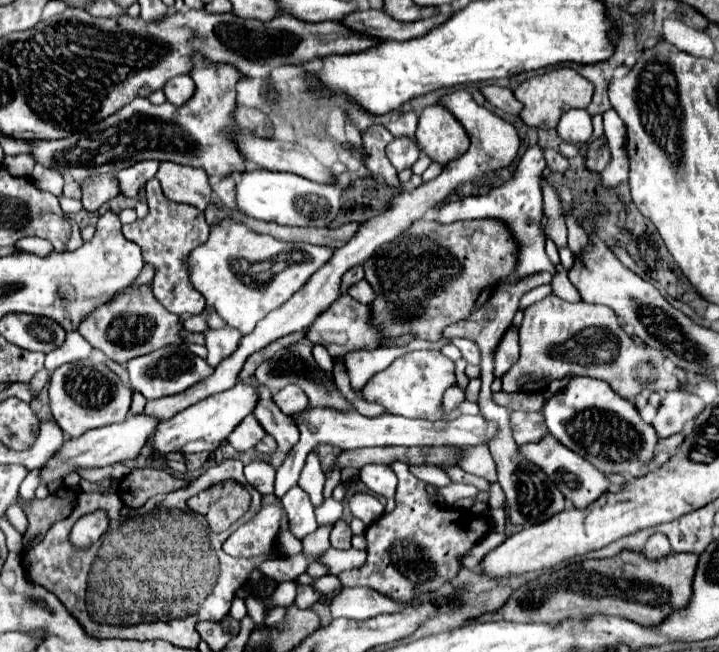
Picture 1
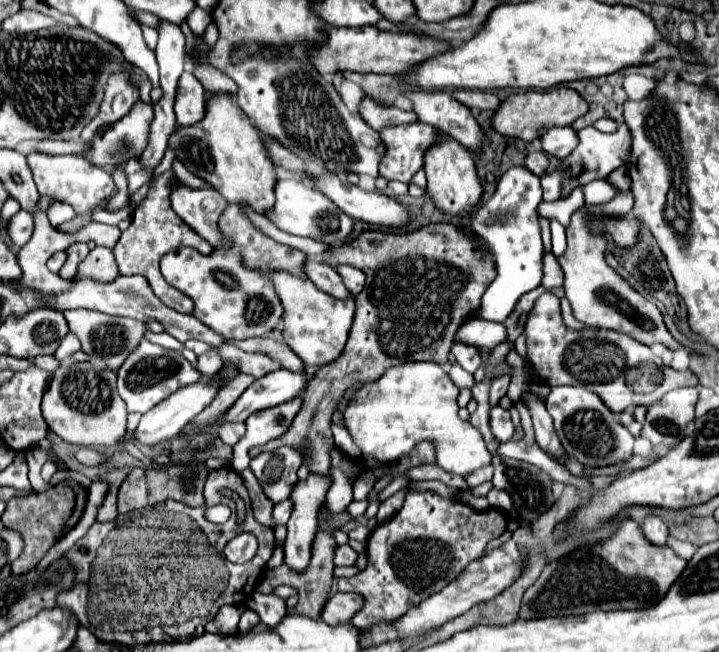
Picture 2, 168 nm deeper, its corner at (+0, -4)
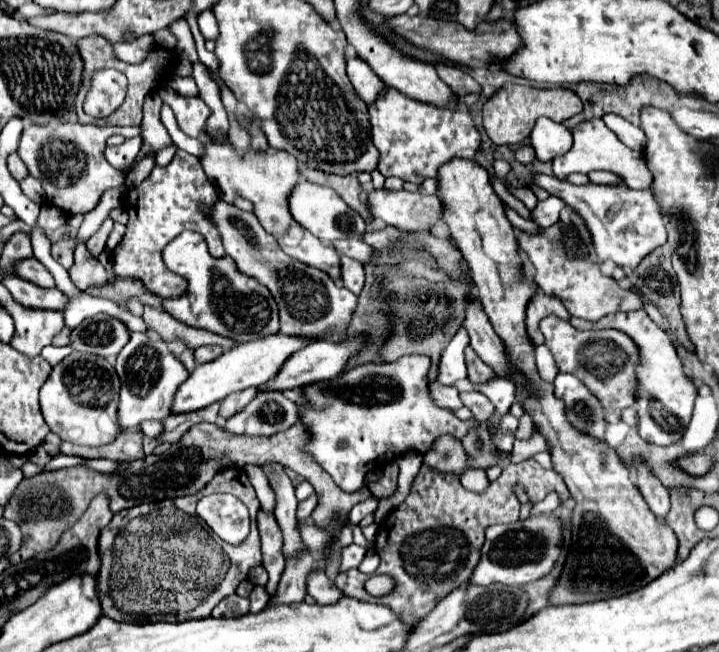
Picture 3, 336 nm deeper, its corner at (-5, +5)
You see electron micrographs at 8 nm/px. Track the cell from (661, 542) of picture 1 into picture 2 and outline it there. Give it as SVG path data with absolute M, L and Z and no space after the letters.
M649 516L645 520L645 526L643 526L643 534L645 538L653 544L653 546L665 546L667 544L667 536L669 536L669 530L665 526L665 522L657 516Z

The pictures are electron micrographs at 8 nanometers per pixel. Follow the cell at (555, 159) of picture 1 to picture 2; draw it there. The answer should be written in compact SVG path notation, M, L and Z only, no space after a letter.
M539 150L539 152L531 152L531 154L527 154L527 158L525 158L525 166L533 172L533 174L537 174L537 176L543 176L547 170L549 170L549 156L543 152L543 150Z

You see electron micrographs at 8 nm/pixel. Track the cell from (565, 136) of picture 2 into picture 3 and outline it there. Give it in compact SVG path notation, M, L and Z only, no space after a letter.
M542 117L536 121L530 133L530 145L534 147L538 161L552 161L554 157L570 151L572 133L562 123Z

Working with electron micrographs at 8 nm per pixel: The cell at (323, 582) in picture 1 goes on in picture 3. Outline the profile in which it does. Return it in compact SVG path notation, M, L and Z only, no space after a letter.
M258 565L256 569L250 569L248 573L248 579L254 583L254 585L266 585L268 583L268 573L262 565Z

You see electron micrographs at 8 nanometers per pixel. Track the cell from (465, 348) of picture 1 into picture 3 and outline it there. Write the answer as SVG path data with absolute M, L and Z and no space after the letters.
M470 345L466 347L464 355L466 355L466 367L468 367L468 381L472 385L482 385L496 379L494 369L490 369L480 357L476 357L476 351Z

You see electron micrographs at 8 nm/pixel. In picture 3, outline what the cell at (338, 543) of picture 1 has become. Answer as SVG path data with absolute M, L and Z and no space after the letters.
M348 545L342 549L342 563L340 563L340 569L338 573L344 573L344 571L350 571L350 569L356 569L364 555L366 555L366 547L360 547L360 545Z

